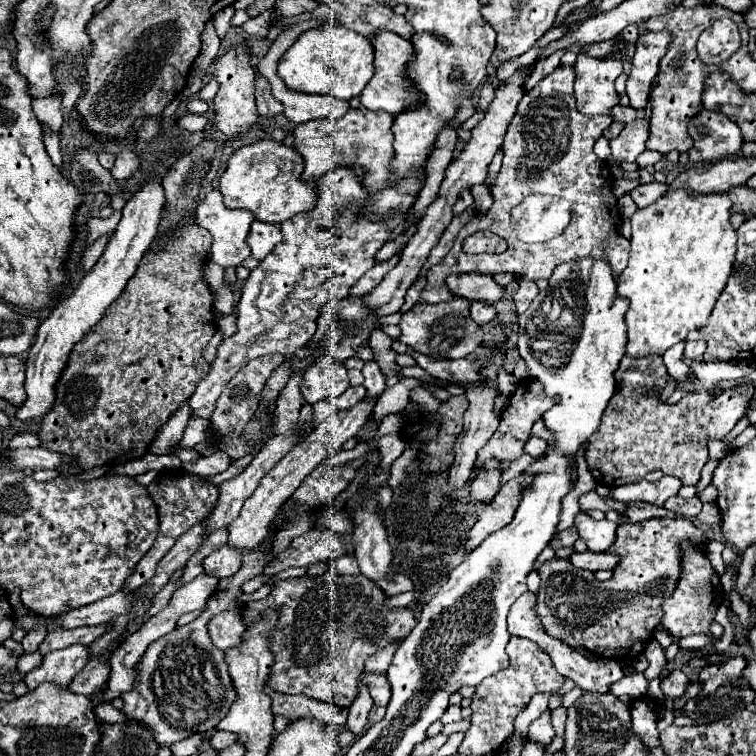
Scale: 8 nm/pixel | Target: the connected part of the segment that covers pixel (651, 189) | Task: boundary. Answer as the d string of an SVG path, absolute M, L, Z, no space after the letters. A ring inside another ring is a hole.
M640 183L636 189L632 189L632 199L638 207L646 207L646 205L652 205L658 197L662 197L666 193L666 187L664 183Z

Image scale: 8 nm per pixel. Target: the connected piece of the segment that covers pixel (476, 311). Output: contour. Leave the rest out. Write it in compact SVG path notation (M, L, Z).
M474 301L470 305L470 317L478 323L478 325L484 325L484 323L490 323L494 317L496 317L496 307L492 303L484 303L484 301Z

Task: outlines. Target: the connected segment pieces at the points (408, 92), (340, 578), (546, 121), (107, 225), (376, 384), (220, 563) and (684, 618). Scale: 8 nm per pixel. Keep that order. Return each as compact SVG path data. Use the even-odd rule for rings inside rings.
M378 31L378 33L372 33L370 37L370 43L374 47L374 77L370 79L370 83L366 85L366 89L362 91L360 95L360 101L364 107L368 109L382 109L382 111L388 111L388 113L400 113L404 109L410 109L414 107L418 101L414 101L414 87L408 85L408 81L402 77L402 71L404 71L404 65L412 59L412 43L404 37L400 37L398 33L394 31Z
M328 571L318 577L298 577L286 581L274 581L272 591L266 599L250 601L242 607L244 625L250 627L252 623L264 617L266 609L278 611L276 627L270 633L270 649L274 655L274 665L270 669L270 687L278 693L286 695L306 695L316 701L326 701L336 707L350 707L356 697L356 679L364 669L366 657L386 645L386 641L402 641L412 627L416 625L416 615L408 607L394 607L388 609L386 593L378 589L378 585L370 583L368 577L362 575L338 575Z
M560 65L560 67L556 67L556 69L554 69L554 71L552 71L552 73L550 73L550 75L548 75L548 77L544 77L544 79L542 79L542 81L540 81L540 83L538 83L538 85L536 85L536 87L534 87L534 89L530 89L530 91L526 91L526 93L524 93L524 97L522 97L522 101L520 101L520 105L518 105L518 113L516 113L516 115L514 115L514 119L512 119L512 123L510 123L510 125L508 125L508 131L506 131L506 137L504 137L504 145L502 145L502 149L504 149L504 161L502 161L502 169L500 169L500 173L498 173L498 177L496 177L496 183L494 183L494 187L492 187L492 197L494 197L494 205L492 205L492 207L490 207L490 211L488 211L488 213L486 213L486 215L484 215L484 217L474 217L474 219L472 219L472 221L470 221L470 223L468 223L468 225L466 225L466 227L462 227L462 231L460 231L460 233L458 233L458 237L456 237L456 241L454 241L454 247L452 247L452 249L450 249L450 253L448 253L448 255L446 255L446 259L444 259L444 261L442 261L442 263L438 263L438 265L434 265L434 267L432 267L432 269L430 269L430 271L428 271L428 283L426 283L426 289L424 289L424 291L422 291L422 295L420 295L420 301L424 301L424 303L426 303L426 301L428 301L428 303L442 303L442 301L448 301L448 299L450 299L450 297L452 297L452 293L451 293L451 292L450 292L450 291L449 291L449 289L448 289L448 288L447 288L447 287L446 287L446 285L444 285L444 279L446 279L446 278L447 278L447 277L448 277L448 276L449 276L449 275L450 275L450 273L502 273L502 271L508 271L508 273L514 273L514 275L520 275L520 277L526 277L526 279L530 279L530 281L538 281L538 279L550 279L550 275L552 275L552 273L554 273L554 269L556 269L556 267L558 267L558 265L560 265L560 263L568 263L568 261L578 261L578 259L582 259L582 257L594 257L594 259L606 259L606 263L608 263L608 265L610 265L610 269L612 269L612 273L614 273L614 277L618 277L618 275L620 275L620 273L622 273L622 271L624 271L624 267L626 267L626 265L628 265L628 253L630 253L630 241L628 241L628 239L624 239L624 237L622 237L622 235L620 235L620 233L618 233L618 225L620 225L620 221L622 221L622 215L620 215L620 209L618 209L618 201L616 201L616 195L614 195L614 191L612 191L612 183L614 183L614 179L612 179L612 175L610 175L610 168L609 168L609 166L608 166L608 164L607 164L607 162L606 162L606 161L604 161L604 160L600 160L600 159L599 159L599 158L598 158L598 157L597 157L597 156L596 156L596 154L595 154L595 153L594 153L594 152L593 152L593 147L594 147L594 143L596 143L596 139L598 139L598 137L600 137L600 135L602 135L602 131L604 131L604 129L606 129L606 127L608 127L608 125L606 125L606 115L594 115L594 117L586 117L586 115L582 115L582 113L578 113L578 109L576 109L576 97L574 97L574 77L576 77L576 71L574 71L574 67L570 67L570 65L566 65L566 67L564 67L564 65ZM528 191L542 191L542 193L548 193L548 195L562 195L562 197L566 197L566 199L568 199L568 201L570 201L570 203L572 203L572 221L570 221L570 225L568 225L568 227L566 227L566 229L564 229L564 233L562 233L562 235L560 235L560 237L556 237L556 239L552 239L552 241L550 241L550 243L558 243L558 241L562 241L562 245L548 245L548 243L544 243L544 245L542 245L542 257L540 257L540 255L536 255L536 253L538 253L538 243L536 243L536 247L532 247L532 253L534 253L534 255L532 255L532 257L516 257L516 255L510 255L510 253L506 253L506 251L512 251L512 241L510 241L510 239L516 239L516 237L512 237L512 235L510 235L510 209L512 209L512 207L514 207L514 205L518 205L518 199L522 199L522 197L526 197L526 195L530 195L530 193L528 193ZM478 229L490 229L490 231L492 231L492 233L496 233L496 235L500 235L500 237L502 237L502 239L506 239L506 241L508 241L508 247L510 247L510 249L506 249L506 251L504 251L504 255L502 255L502 257L488 257L488 259L486 259L486 257L458 257L458 255L462 255L462 241L464 241L464 239L466 239L466 237L468 237L468 235L472 235L472 233L476 233L476 231L478 231Z
M122 211L112 213L112 217L108 217L108 219L94 219L94 217L88 219L86 221L86 241L84 241L84 245L90 247L98 237L114 233L120 217L122 217Z
M370 359L364 363L364 387L366 387L366 395L368 397L380 397L380 393L386 389L386 377L380 373L380 365Z
M222 545L220 549L212 551L204 559L202 567L206 573L222 579L222 577L230 577L242 567L242 557L244 553L238 553L238 549L230 549L230 545Z
M686 539L680 541L680 579L678 585L672 593L672 597L668 597L662 603L662 625L670 631L672 637L688 637L694 633L702 633L702 635L710 635L710 625L714 623L716 617L716 609L722 605L724 601L724 591L720 585L720 577L714 571L714 567L708 561L708 555L704 551L704 547L698 541Z

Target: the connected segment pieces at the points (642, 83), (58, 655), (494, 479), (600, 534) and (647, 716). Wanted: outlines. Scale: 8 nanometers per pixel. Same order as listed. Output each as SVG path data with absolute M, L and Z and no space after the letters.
M646 33L636 41L634 67L626 81L626 95L630 97L630 105L638 111L648 103L648 89L652 79L658 73L658 63L666 55L670 43L670 33Z
M70 645L66 649L44 655L42 665L36 667L34 671L30 671L24 677L24 681L30 691L36 689L44 681L66 687L74 679L74 675L84 669L86 663L88 663L88 647L86 645Z
M490 463L478 471L472 481L472 497L476 501L490 503L500 489L500 463Z
M576 513L574 525L578 529L578 537L588 545L590 551L606 551L616 537L618 523L612 523L608 519L596 521L588 513Z
M636 699L632 703L632 725L634 725L634 731L642 737L642 741L648 747L660 745L656 717L654 717L654 709L650 707L650 703L646 703L642 699Z

